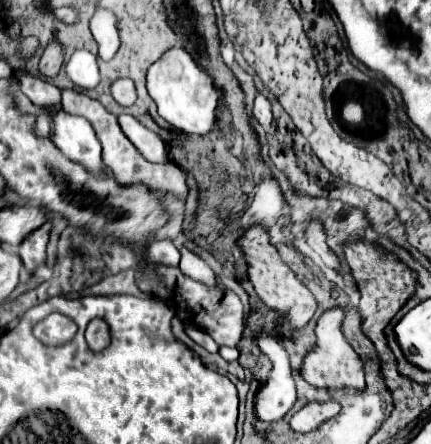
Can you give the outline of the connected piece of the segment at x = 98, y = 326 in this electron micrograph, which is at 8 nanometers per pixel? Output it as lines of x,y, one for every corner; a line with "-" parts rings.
95,318
85,330
85,340
93,352
101,352
105,346
109,346
109,328
101,318

